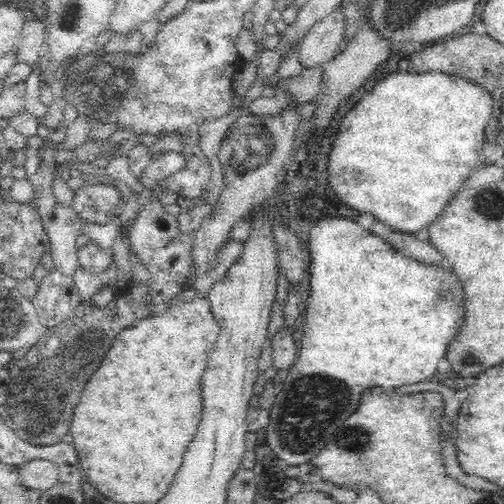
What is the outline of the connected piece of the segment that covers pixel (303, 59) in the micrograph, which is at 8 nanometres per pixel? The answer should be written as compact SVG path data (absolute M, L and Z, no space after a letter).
M338 3L324 15L304 37L298 50L299 62L305 69L320 66L345 40L346 15L344 4Z

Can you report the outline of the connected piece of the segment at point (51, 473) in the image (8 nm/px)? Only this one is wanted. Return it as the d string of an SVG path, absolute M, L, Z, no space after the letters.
M48 460L26 461L18 468L18 473L22 484L28 490L39 493L48 492L61 477L60 467Z

